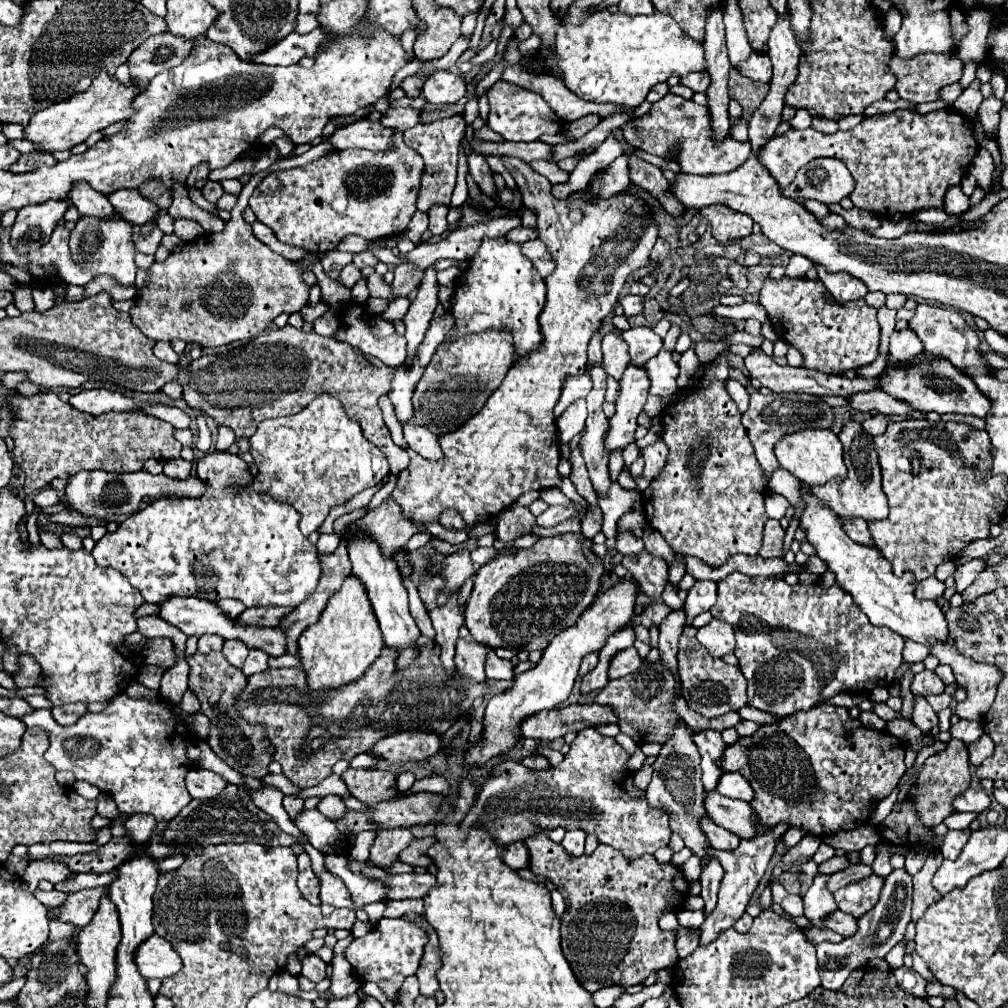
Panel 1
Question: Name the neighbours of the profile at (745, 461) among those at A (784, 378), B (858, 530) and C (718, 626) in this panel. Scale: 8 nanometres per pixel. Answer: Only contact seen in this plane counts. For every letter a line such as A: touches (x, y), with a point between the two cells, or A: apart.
A: apart
B: apart
C: apart

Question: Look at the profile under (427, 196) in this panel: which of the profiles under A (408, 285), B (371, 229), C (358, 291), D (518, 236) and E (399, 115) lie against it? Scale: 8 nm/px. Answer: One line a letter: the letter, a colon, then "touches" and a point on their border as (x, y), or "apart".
A: apart
B: touches (423, 165)
C: apart
D: apart
E: touches (410, 127)

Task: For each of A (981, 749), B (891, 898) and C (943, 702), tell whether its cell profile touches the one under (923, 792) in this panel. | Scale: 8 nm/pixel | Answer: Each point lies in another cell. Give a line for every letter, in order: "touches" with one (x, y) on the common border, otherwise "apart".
A: touches (967, 756)
B: apart
C: apart

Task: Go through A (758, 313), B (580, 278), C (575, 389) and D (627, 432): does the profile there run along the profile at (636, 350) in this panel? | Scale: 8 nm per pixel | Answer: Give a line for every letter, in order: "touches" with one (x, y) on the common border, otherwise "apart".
A: apart
B: apart
C: apart
D: touches (636, 365)

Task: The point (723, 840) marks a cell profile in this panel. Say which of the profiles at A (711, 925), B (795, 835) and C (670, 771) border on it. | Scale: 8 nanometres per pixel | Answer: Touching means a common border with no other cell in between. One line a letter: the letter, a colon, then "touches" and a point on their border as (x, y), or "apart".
A: touches (724, 849)
B: apart
C: touches (703, 831)

